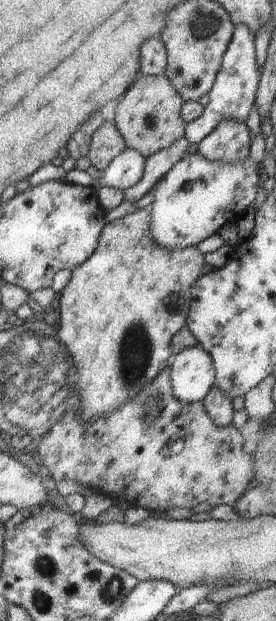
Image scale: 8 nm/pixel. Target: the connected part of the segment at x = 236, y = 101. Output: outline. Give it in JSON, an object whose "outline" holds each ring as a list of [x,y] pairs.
{"outline":[[[243,23],[233,25],[231,40],[227,45],[227,49],[225,49],[220,69],[215,75],[213,86],[209,91],[209,103],[207,103],[198,119],[187,123],[186,136],[184,138],[189,143],[199,143],[206,135],[212,132],[212,129],[219,121],[227,121],[227,119],[233,121],[235,119],[235,121],[245,123],[256,98],[259,79],[260,74],[255,63],[253,33]]]}

